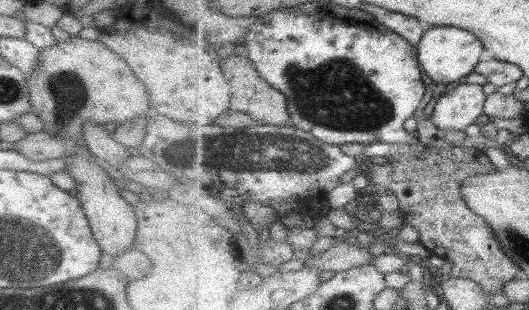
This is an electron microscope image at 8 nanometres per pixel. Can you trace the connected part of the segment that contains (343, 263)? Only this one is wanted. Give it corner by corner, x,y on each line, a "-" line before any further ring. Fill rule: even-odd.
335,243
332,248
322,254
311,256
308,255
304,260
304,266
308,269
318,269
321,271
331,270
336,273
350,270
350,268
358,268
358,266
366,266
366,264
374,264
375,258
372,258
368,248
347,244

